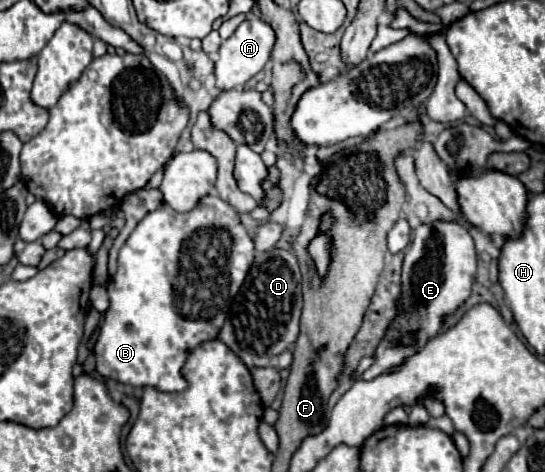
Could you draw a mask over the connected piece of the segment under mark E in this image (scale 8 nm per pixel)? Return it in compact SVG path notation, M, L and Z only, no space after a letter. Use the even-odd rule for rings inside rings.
M432 222L432 224L422 224L422 226L418 226L416 230L414 230L414 240L412 240L412 246L410 246L410 250L406 252L406 256L404 256L404 266L402 266L402 310L404 310L404 314L400 314L396 320L394 320L394 326L390 326L390 330L386 332L386 338L380 342L380 346L378 346L378 350L376 350L376 364L368 368L363 374L362 379L364 380L374 380L377 376L384 374L384 372L390 372L394 366L398 366L400 364L400 360L404 360L406 356L410 356L410 354L414 354L414 352L418 352L438 330L440 330L440 324L442 324L442 316L446 316L446 314L452 314L466 298L468 298L468 294L470 294L470 286L472 286L472 280L474 280L474 274L476 274L476 252L474 252L474 242L472 242L472 238L470 238L470 232L464 228L464 226L460 226L458 222Z

